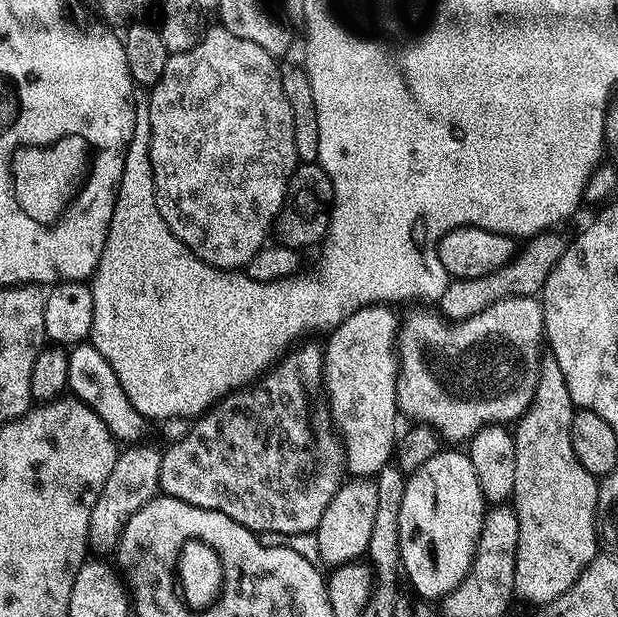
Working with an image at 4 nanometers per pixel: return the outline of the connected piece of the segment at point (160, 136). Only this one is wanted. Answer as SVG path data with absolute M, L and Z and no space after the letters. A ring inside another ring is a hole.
M219 23L213 25L213 29L212 26L205 28L203 37L201 37L200 42L196 44L193 49L171 54L166 63L166 71L162 71L162 79L158 79L158 83L151 86L148 95L148 102L150 103L150 163L152 164L152 178L154 179L154 187L156 188L156 206L160 212L160 217L166 219L166 227L170 227L172 234L174 234L182 243L186 243L186 247L198 259L202 259L206 263L210 263L219 269L234 269L240 271L247 266L249 259L253 257L259 249L264 248L266 242L269 240L270 234L273 232L276 224L276 217L279 215L280 209L284 206L284 197L288 193L288 181L292 177L292 174L296 172L298 158L296 155L296 148L294 147L294 115L290 111L290 99L286 99L286 95L284 94L282 75L280 74L280 65L278 64L277 58L273 57L272 54L267 53L267 51L260 47L258 43L234 35L234 31L226 31L224 26ZM196 143L200 143L202 147L200 147L200 149L184 149L184 145L196 145Z

